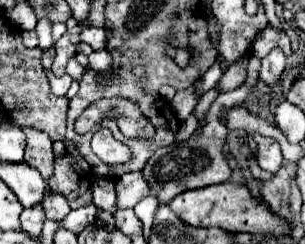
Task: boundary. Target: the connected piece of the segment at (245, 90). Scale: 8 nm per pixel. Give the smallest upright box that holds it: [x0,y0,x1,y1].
[144,56,260,204]

